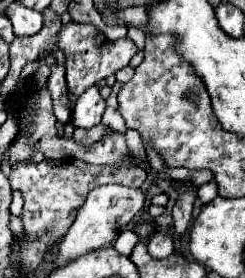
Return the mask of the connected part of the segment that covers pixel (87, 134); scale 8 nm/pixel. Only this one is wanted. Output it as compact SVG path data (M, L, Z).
M97 125L97 127L93 127L93 129L75 129L73 141L79 143L79 145L83 145L83 147L89 147L91 143L95 143L95 141L101 139L103 131L105 131L103 125Z

